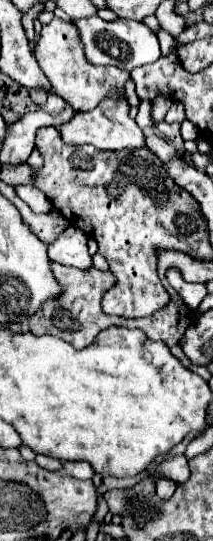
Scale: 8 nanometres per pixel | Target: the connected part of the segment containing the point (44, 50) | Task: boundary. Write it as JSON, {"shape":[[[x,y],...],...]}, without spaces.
{"shape":[[[54,18],[42,28],[42,36],[38,42],[38,66],[48,76],[52,86],[56,86],[56,94],[68,104],[72,104],[76,112],[88,112],[96,108],[100,98],[104,98],[112,90],[118,92],[118,98],[124,96],[124,82],[130,78],[130,72],[120,70],[116,66],[90,64],[86,60],[78,28],[72,22],[64,22],[60,18]]]}

